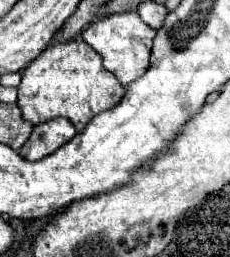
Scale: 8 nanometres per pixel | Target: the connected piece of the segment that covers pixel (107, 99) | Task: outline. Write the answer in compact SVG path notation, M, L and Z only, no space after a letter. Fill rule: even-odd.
M73 39L59 45L49 45L35 61L29 63L17 87L17 105L23 119L33 125L55 117L67 117L77 131L81 131L85 121L91 121L97 113L115 107L123 93L123 85L103 67L99 53L85 45L85 41Z

